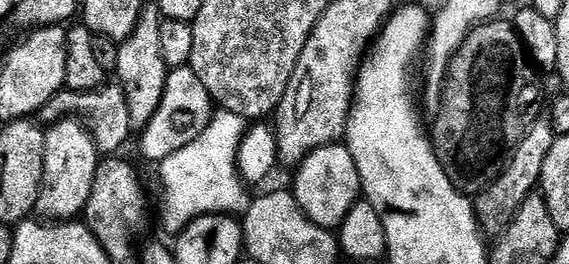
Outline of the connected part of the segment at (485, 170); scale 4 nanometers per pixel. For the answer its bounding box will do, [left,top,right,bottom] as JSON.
[430,20,540,195]

